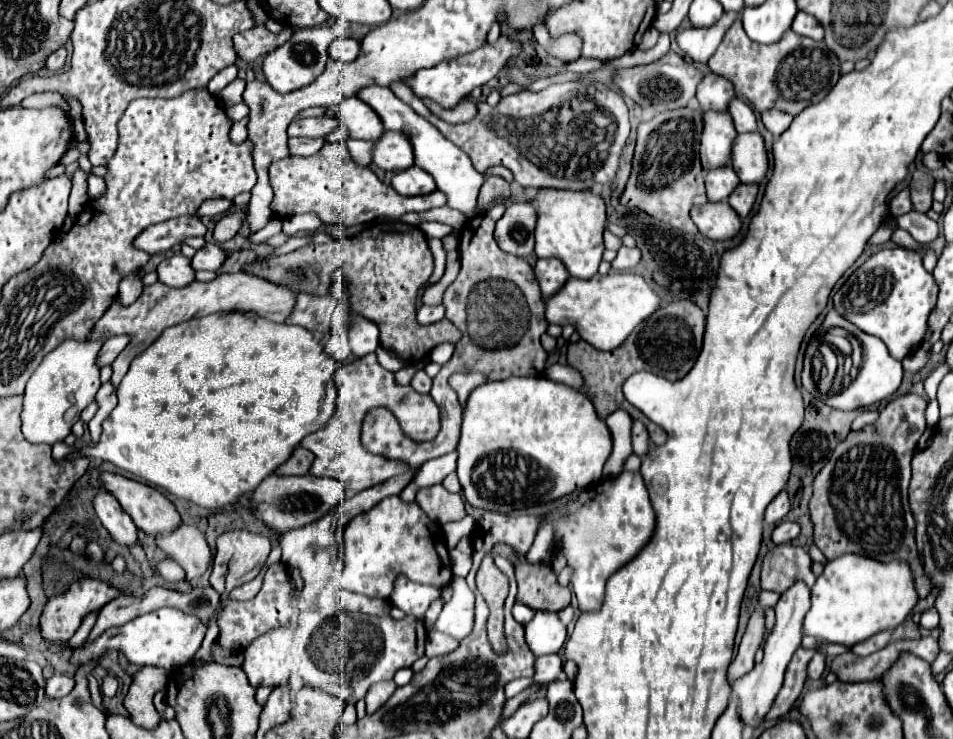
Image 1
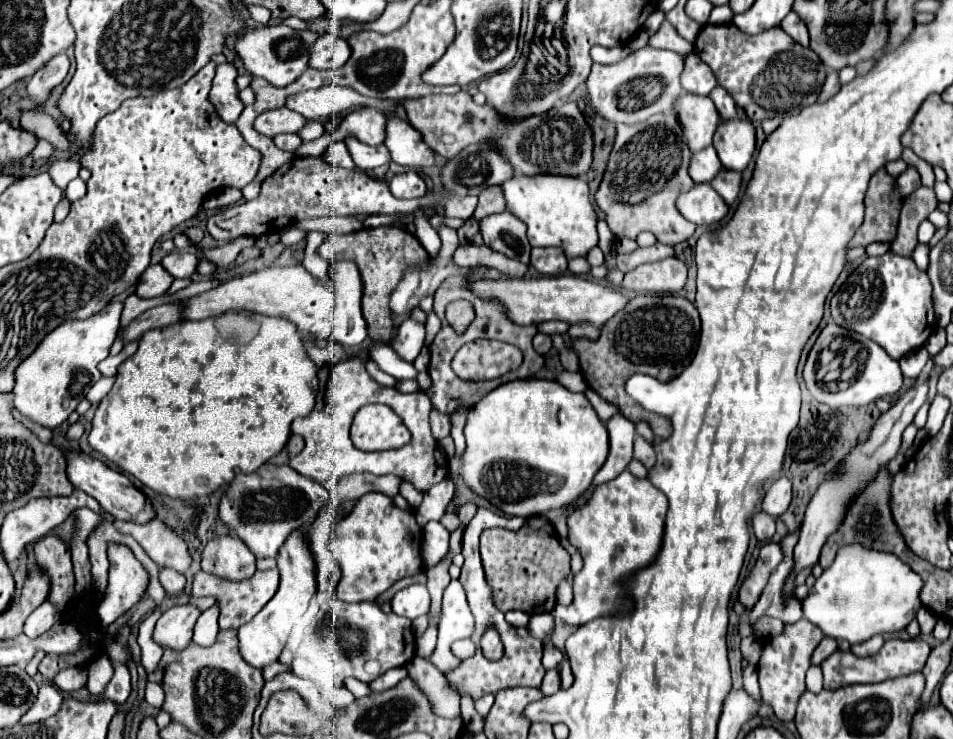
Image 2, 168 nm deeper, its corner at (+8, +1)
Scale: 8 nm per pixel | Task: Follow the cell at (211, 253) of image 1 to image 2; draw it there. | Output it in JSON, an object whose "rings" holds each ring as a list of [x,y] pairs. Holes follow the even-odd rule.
{"rings":[[[174,250],[160,262],[172,278],[190,278],[196,272],[198,256],[192,250]]]}

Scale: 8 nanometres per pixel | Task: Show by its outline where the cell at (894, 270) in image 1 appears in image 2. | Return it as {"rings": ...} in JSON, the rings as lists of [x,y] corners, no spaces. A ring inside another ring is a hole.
{"rings":[[[886,252],[884,256],[866,258],[840,286],[830,302],[832,320],[880,344],[894,360],[924,346],[936,330],[932,308],[932,284],[926,272],[920,272],[910,258]]]}

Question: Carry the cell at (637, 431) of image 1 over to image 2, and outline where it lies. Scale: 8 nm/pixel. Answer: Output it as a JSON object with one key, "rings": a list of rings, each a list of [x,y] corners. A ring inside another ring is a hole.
{"rings":[[[636,436],[634,440],[634,458],[640,460],[646,468],[652,468],[656,464],[656,452],[652,444],[648,444],[642,436]]]}

